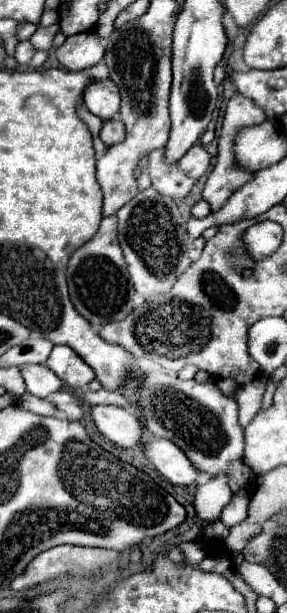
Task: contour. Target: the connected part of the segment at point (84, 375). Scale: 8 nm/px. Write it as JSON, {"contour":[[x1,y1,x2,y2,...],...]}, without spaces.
{"contour":[[54,346,46,366,52,368,52,372,56,372,56,376,60,376,70,388,82,388,94,380,92,368,68,346]]}

